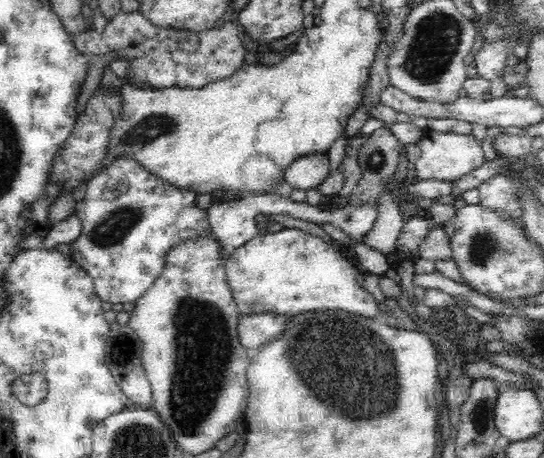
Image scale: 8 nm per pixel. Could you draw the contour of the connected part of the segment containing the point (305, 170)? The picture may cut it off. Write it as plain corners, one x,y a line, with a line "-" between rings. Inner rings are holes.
327,153
310,154
294,161
293,165
285,170
284,180
290,183
292,188
300,188
300,190
317,188
328,178
330,166

